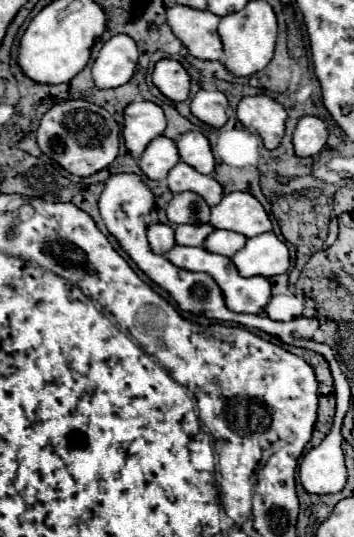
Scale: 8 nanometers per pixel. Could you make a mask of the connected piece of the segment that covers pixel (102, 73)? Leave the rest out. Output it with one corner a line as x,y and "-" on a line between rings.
118,34
104,42
92,66
92,80
96,88
118,88
126,84
138,64
138,48
130,36

